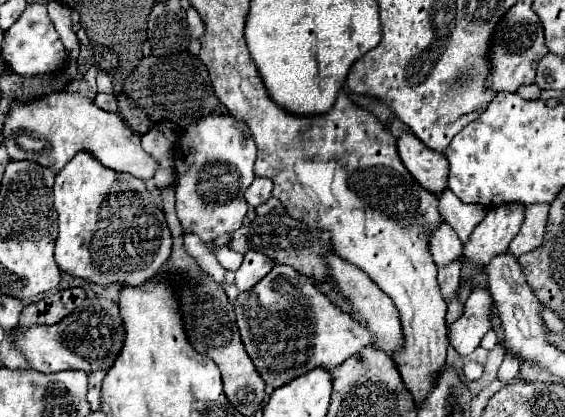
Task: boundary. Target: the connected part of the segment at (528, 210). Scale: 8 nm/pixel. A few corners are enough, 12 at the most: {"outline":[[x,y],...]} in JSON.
{"outline":[[549,204],[525,206],[525,220],[509,244],[519,258],[541,246]]}

